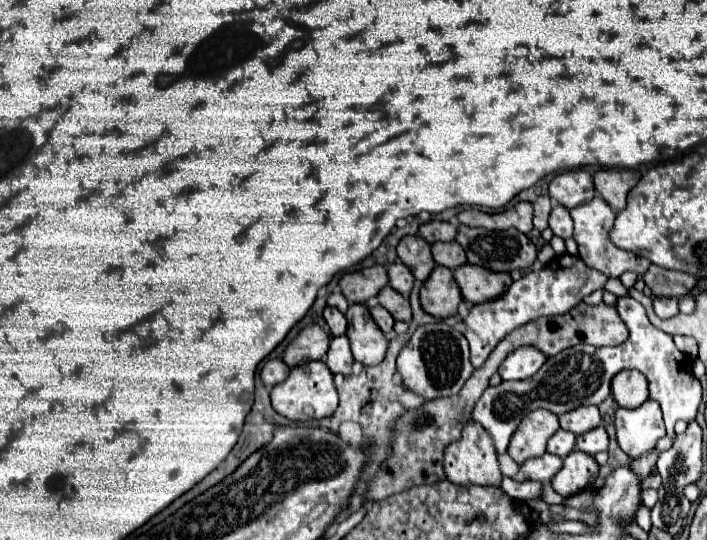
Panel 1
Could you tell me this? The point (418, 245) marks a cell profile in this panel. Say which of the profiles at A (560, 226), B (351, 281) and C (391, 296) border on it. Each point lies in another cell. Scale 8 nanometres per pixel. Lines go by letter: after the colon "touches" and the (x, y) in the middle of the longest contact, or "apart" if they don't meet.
A: apart
B: apart
C: apart

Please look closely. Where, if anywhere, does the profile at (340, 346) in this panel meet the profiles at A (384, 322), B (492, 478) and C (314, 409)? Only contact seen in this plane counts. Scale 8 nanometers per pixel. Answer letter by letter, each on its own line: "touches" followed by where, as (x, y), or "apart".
A: apart
B: apart
C: touches (328, 367)

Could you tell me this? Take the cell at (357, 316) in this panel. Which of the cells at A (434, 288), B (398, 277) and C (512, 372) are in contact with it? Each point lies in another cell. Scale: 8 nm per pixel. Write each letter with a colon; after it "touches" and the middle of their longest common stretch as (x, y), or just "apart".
A: apart
B: apart
C: apart

